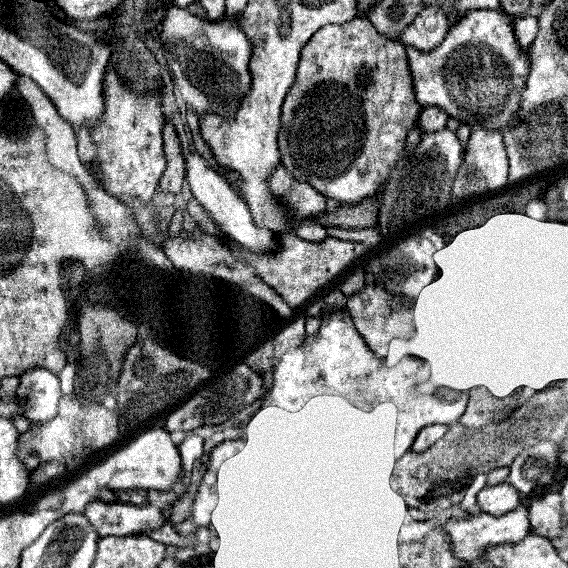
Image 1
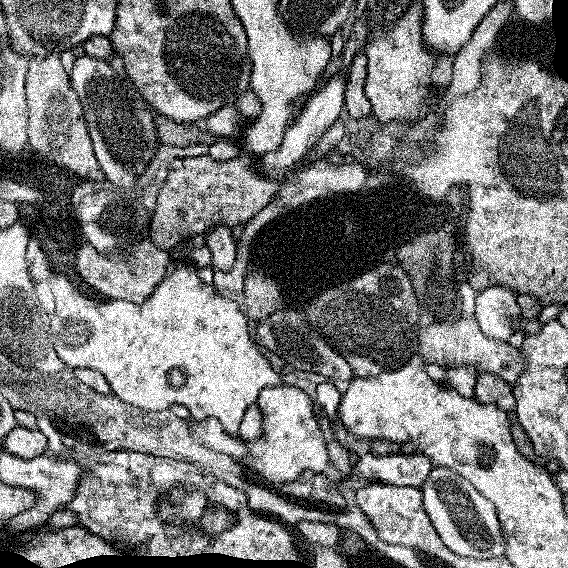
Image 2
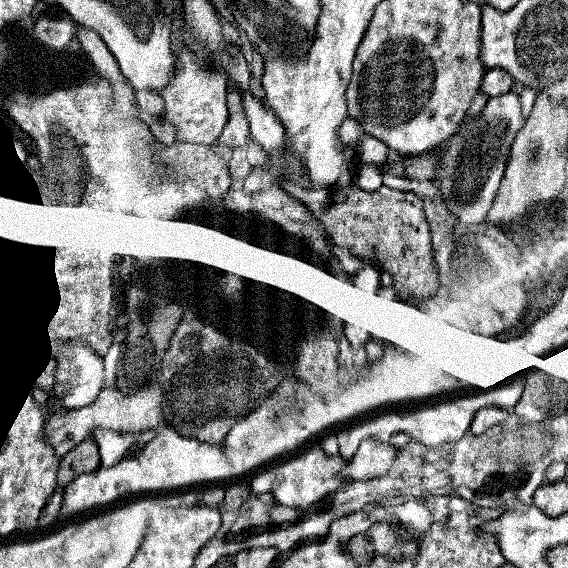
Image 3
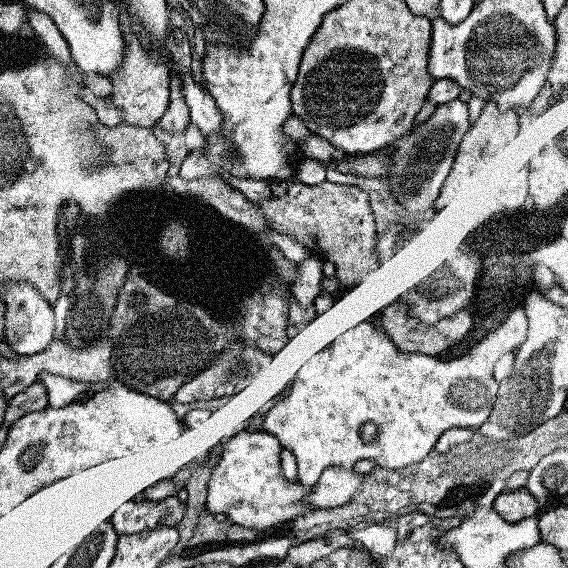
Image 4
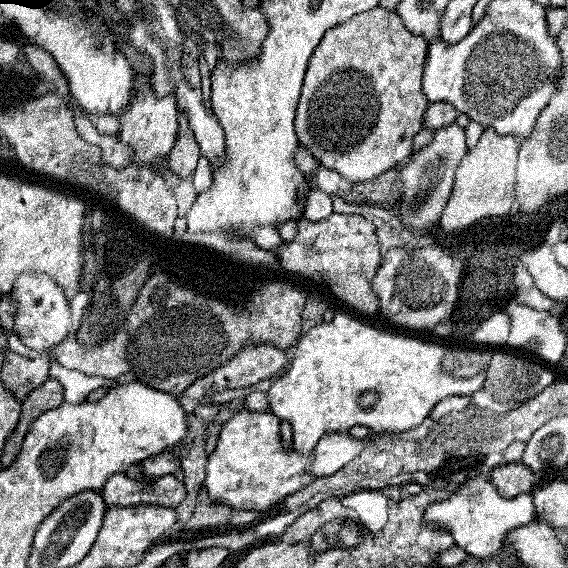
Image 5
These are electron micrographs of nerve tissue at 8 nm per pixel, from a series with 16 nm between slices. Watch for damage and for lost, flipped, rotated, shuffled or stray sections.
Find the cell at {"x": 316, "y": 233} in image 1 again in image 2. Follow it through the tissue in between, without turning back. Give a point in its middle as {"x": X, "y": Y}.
{"x": 225, "y": 149}

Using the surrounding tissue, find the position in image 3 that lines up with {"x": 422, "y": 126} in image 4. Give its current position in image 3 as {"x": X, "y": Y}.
{"x": 473, "y": 124}

